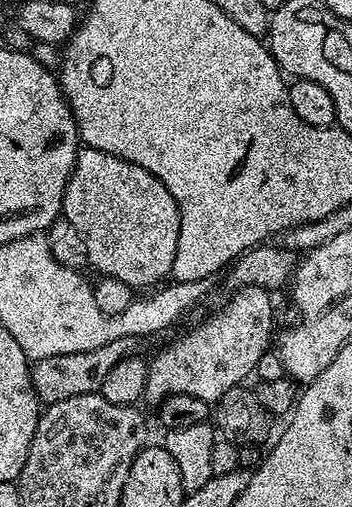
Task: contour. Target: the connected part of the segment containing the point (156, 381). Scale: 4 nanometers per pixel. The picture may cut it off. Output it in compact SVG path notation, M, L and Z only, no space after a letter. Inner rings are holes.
M238 288L235 296L219 312L199 322L195 328L178 336L167 348L162 348L148 364L145 403L157 406L172 394L188 394L207 402L216 402L228 390L239 387L246 375L257 369L260 358L271 347L270 331L274 328L274 308L270 305L271 293L265 288Z

